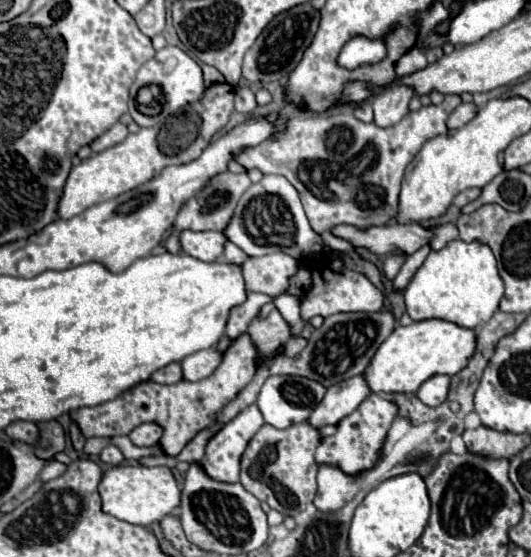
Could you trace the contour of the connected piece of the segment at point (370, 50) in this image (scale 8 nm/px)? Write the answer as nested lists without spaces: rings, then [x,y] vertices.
[[[356,35],[338,53],[338,65],[352,71],[362,65],[380,63],[384,57],[386,57],[384,39],[368,39],[368,37]]]

